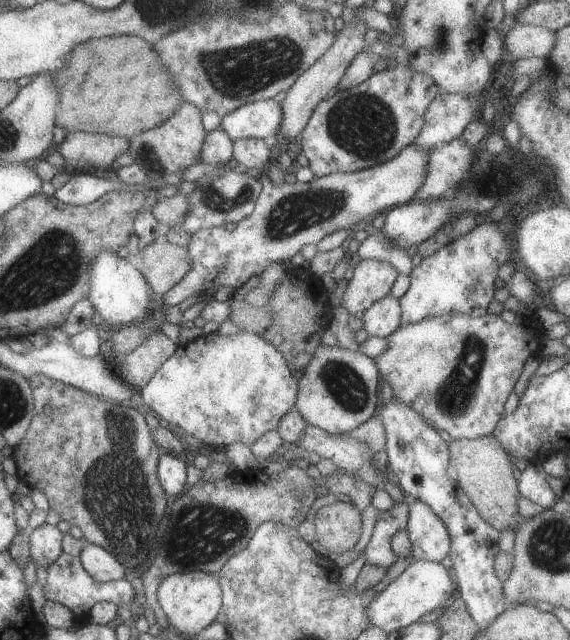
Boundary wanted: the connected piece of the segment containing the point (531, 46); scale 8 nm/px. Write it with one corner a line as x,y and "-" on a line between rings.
514,22
502,37
505,51
513,60
528,57
540,57
546,60
554,42
552,31
541,26
517,22

